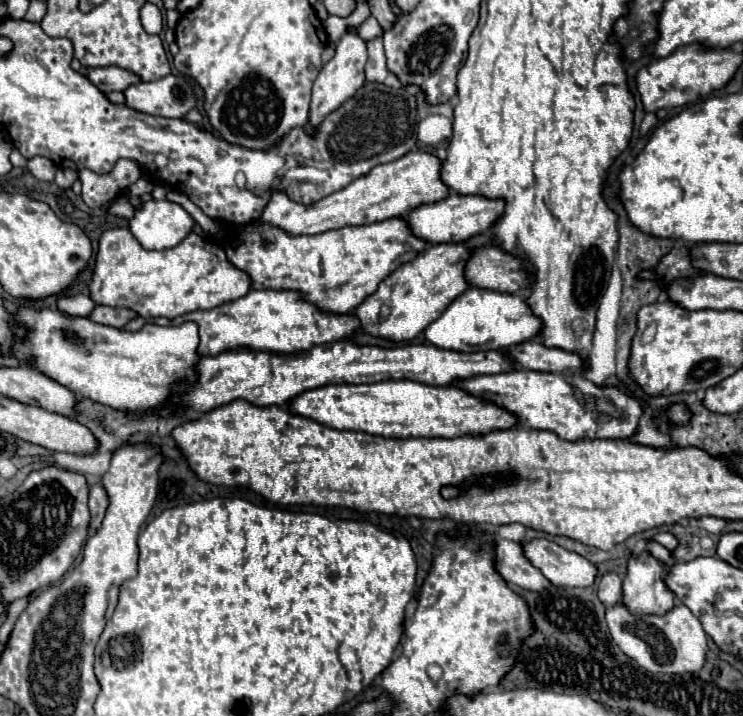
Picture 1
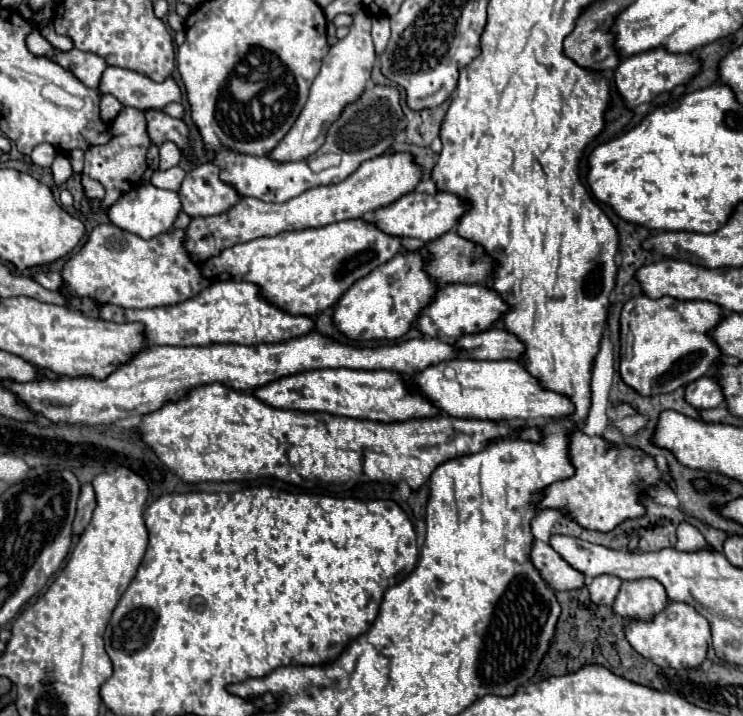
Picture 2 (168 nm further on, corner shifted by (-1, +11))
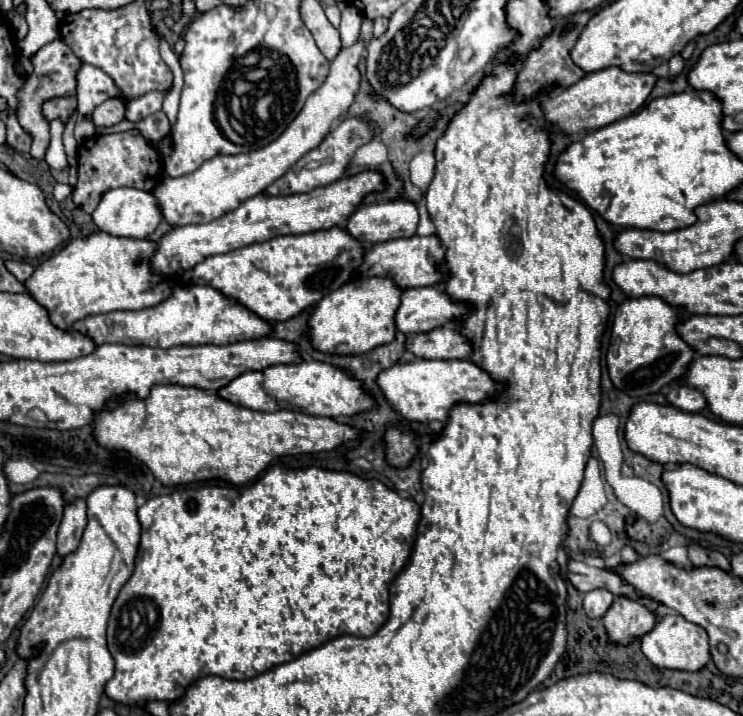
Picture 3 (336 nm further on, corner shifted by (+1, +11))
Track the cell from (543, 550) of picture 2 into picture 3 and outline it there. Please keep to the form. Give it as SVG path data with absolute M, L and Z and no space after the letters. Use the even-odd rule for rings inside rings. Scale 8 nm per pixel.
M570 559L566 563L566 567L562 569L562 573L580 593L588 593L592 589L608 589L612 595L620 595L620 597L624 595L624 597L636 599L642 605L646 605L652 613L658 613L660 603L650 597L642 597L630 583L624 583L616 571L590 567L590 565L582 563L580 559Z

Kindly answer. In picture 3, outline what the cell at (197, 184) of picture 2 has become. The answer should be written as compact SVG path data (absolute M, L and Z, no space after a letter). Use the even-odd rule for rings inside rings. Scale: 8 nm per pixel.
M364 19L360 41L348 49L340 49L338 57L330 65L330 73L326 81L314 91L314 95L308 97L304 109L298 113L298 117L286 127L286 131L276 141L250 153L216 155L204 161L202 167L196 169L194 173L188 173L176 179L164 177L152 191L158 201L162 219L172 227L214 221L222 217L224 213L234 211L246 199L262 193L270 183L280 179L302 155L318 147L320 141L326 137L326 133L332 129L332 125L354 103L354 95L360 87L360 71L356 65L360 57L364 55L370 39L372 39L372 21Z

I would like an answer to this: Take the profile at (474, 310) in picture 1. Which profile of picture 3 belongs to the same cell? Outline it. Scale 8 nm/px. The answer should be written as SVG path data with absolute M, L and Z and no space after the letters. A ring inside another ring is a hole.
M440 287L404 289L400 307L396 309L396 329L410 333L426 333L452 321L452 317L464 317L466 305L454 303Z

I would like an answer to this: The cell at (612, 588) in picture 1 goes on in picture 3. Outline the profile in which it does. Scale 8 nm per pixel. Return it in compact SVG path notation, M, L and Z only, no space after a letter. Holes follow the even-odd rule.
M594 589L594 591L584 595L584 611L586 611L588 617L602 619L602 615L608 611L612 601L614 601L614 595L610 591Z

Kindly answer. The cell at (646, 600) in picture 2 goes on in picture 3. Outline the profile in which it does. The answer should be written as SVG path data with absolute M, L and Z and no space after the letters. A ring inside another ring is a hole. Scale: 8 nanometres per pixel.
M616 597L612 607L602 617L602 623L610 643L630 645L630 641L646 635L654 627L656 615L634 599Z

